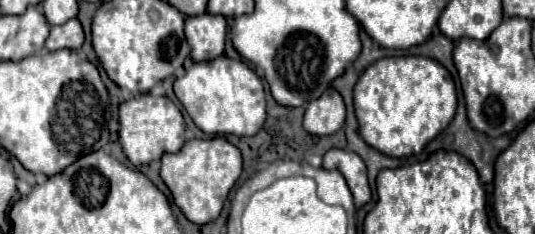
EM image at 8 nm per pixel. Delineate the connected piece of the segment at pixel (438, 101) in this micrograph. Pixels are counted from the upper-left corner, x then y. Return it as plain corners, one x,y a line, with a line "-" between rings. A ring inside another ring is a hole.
391,56
373,62
355,84
361,138
375,150
403,158
419,154
455,116
457,94
443,64
425,56

